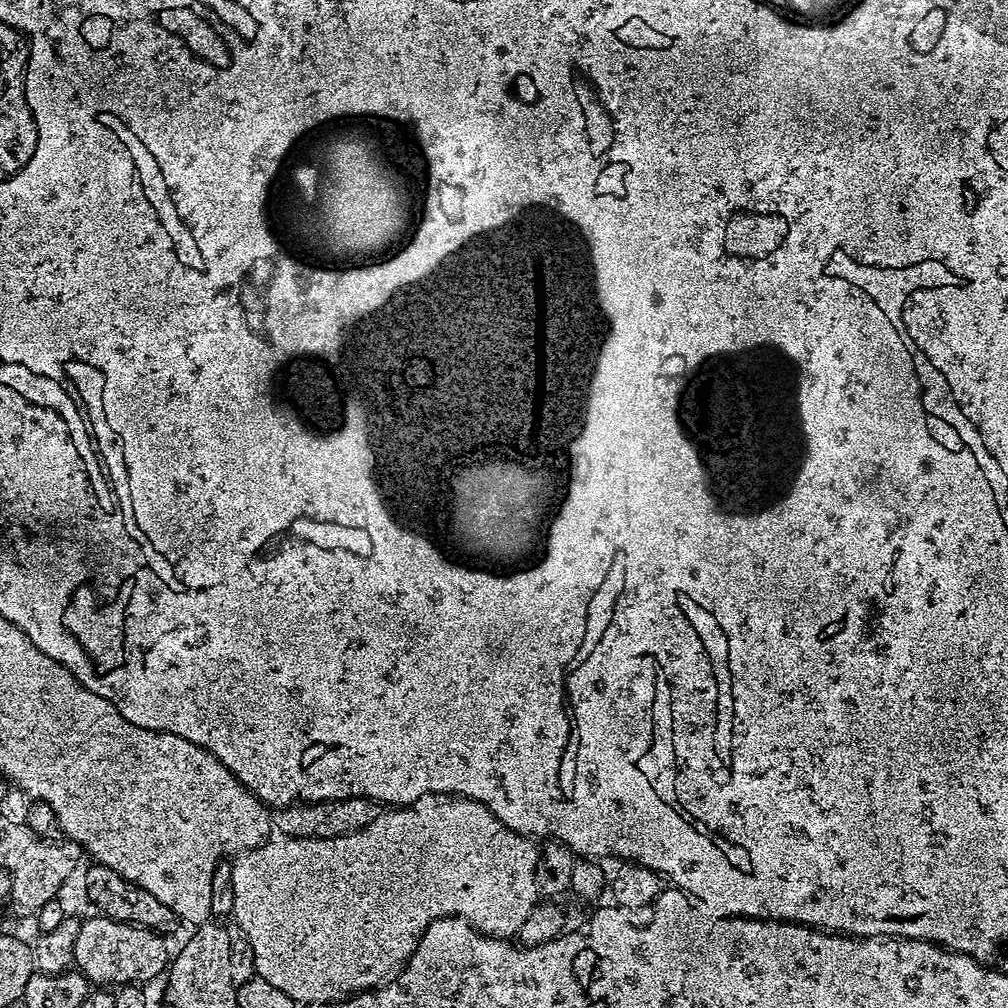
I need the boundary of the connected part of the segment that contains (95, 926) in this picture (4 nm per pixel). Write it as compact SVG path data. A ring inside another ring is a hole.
M101 914L94 916L81 921L72 955L75 969L89 983L104 988L129 983L147 984L165 973L170 964L170 951L163 935L137 924L114 921Z

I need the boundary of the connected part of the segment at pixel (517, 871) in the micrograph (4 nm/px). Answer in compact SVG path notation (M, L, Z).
M429 794L415 800L410 806L396 806L381 811L374 822L362 826L353 832L330 838L302 838L301 836L282 836L273 834L264 843L248 852L241 852L231 861L233 868L234 906L231 915L240 927L239 935L249 940L256 959L256 973L270 986L290 994L297 1005L332 1004L347 1000L357 992L371 992L391 981L407 964L420 944L420 936L436 920L447 916L458 916L473 929L480 925L480 916L484 914L502 914L506 908L506 898L516 898L516 908L520 898L538 898L535 870L539 864L541 849L537 841L525 838L519 832L510 830L482 802L469 800L467 796L451 794Z

